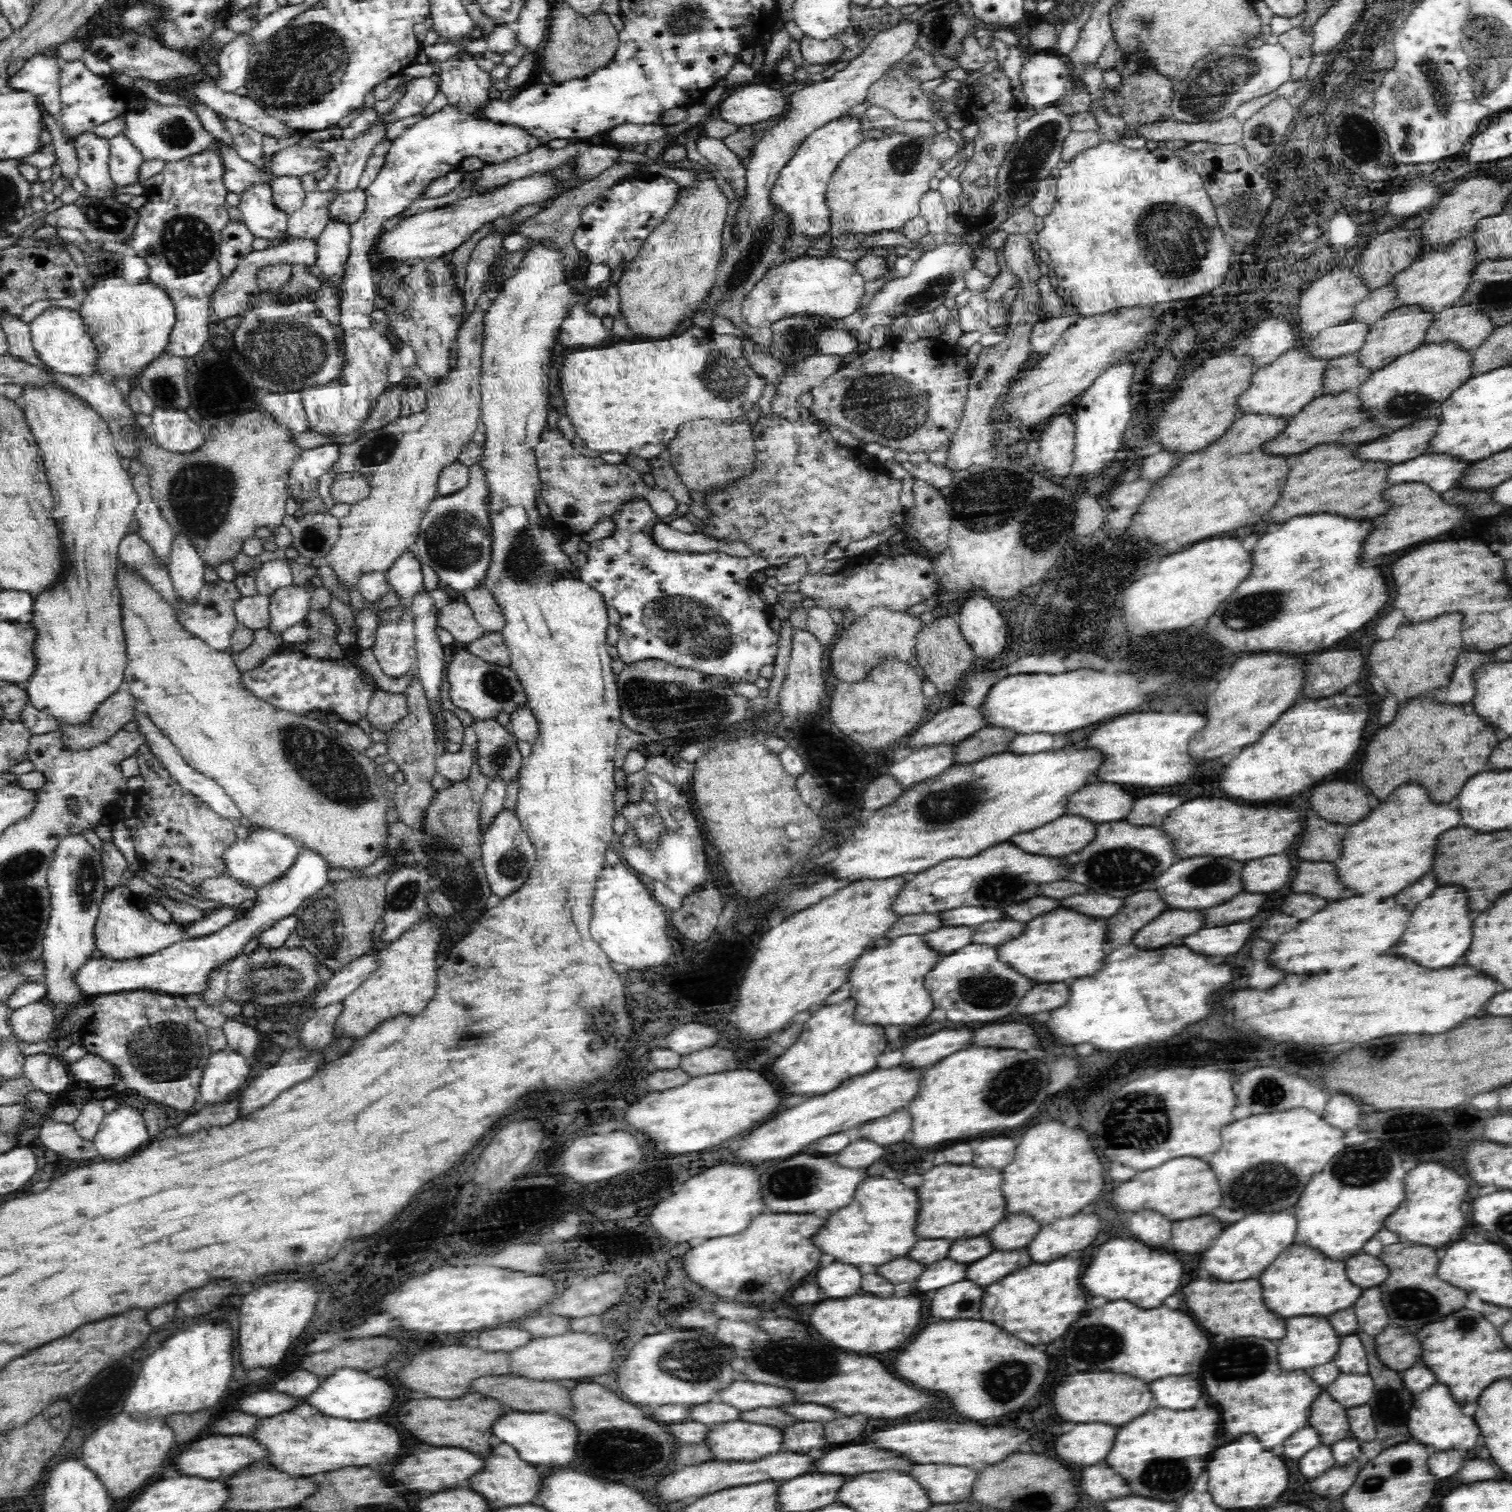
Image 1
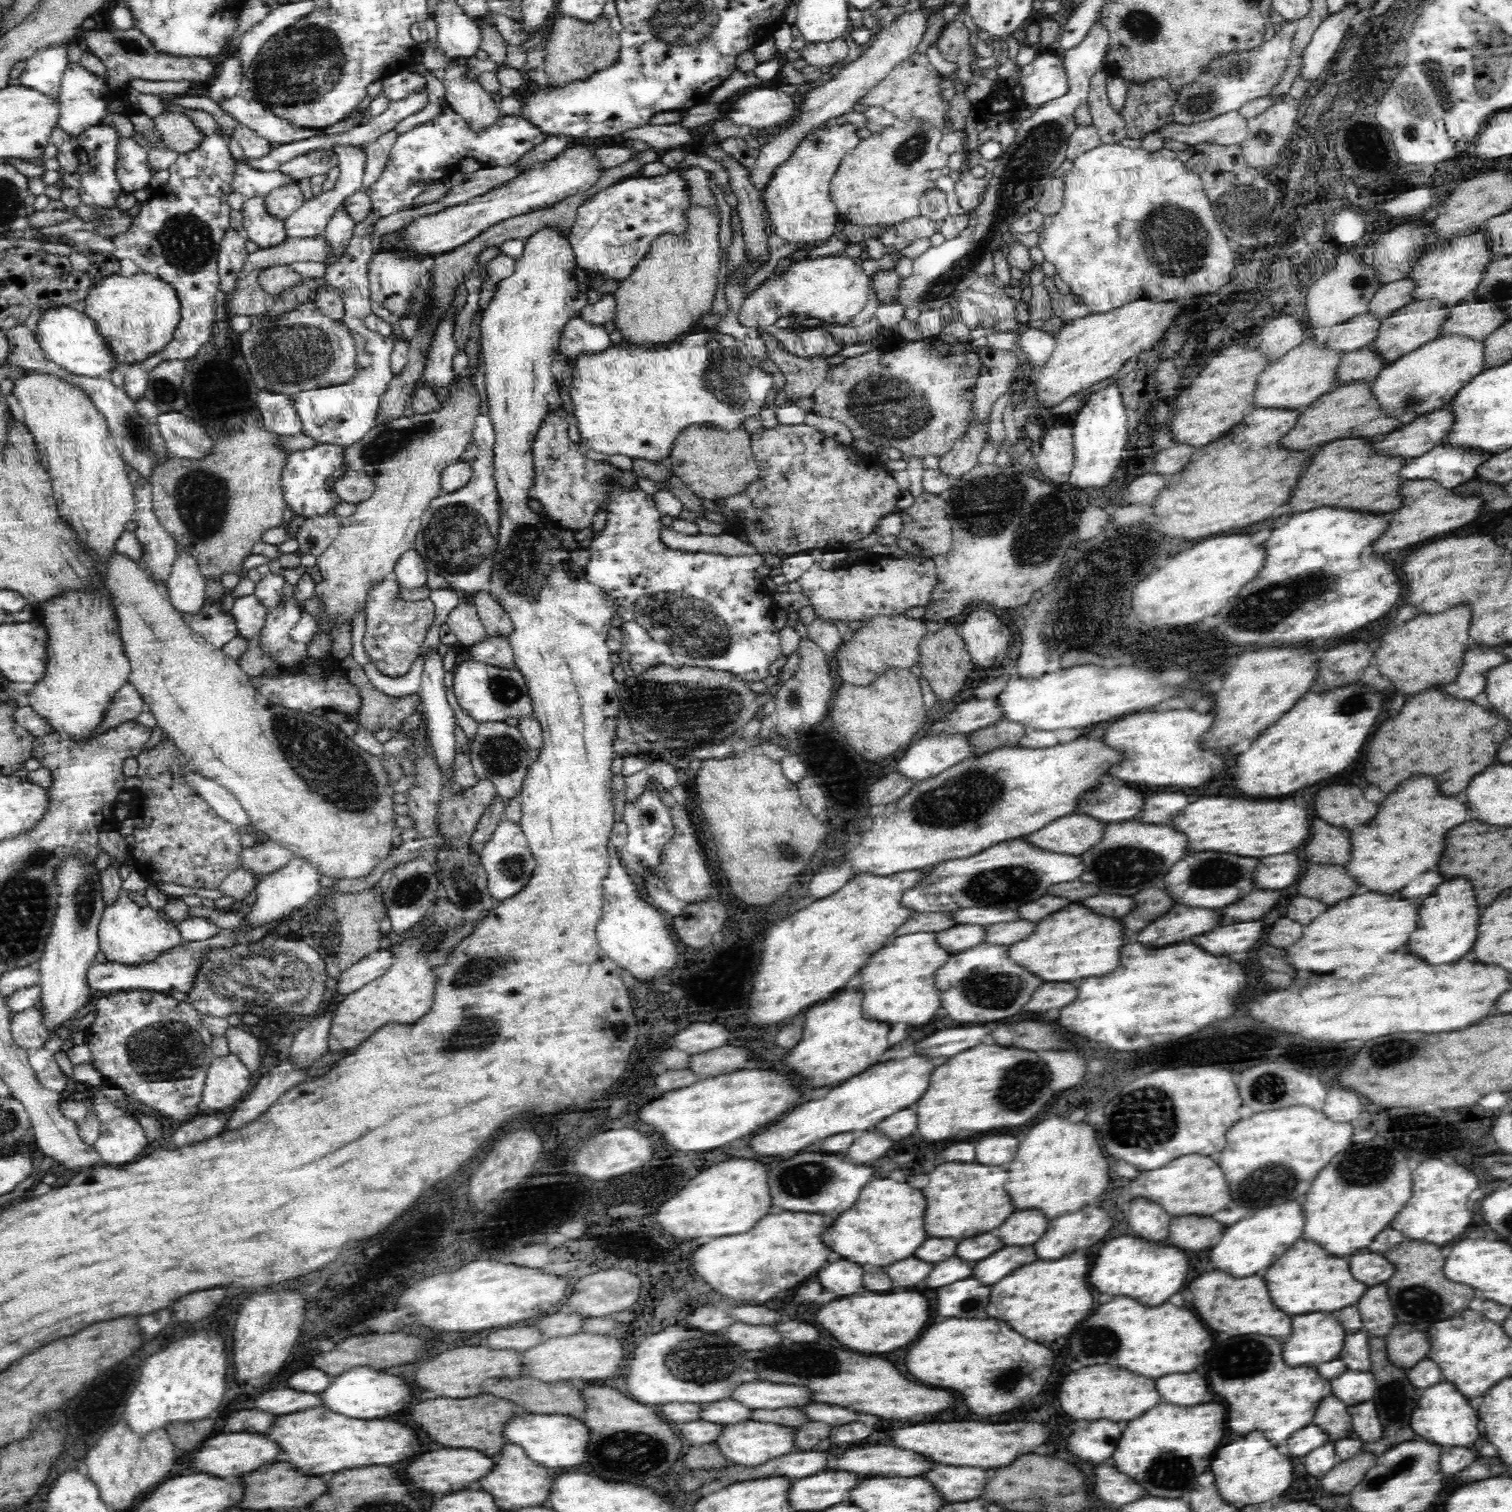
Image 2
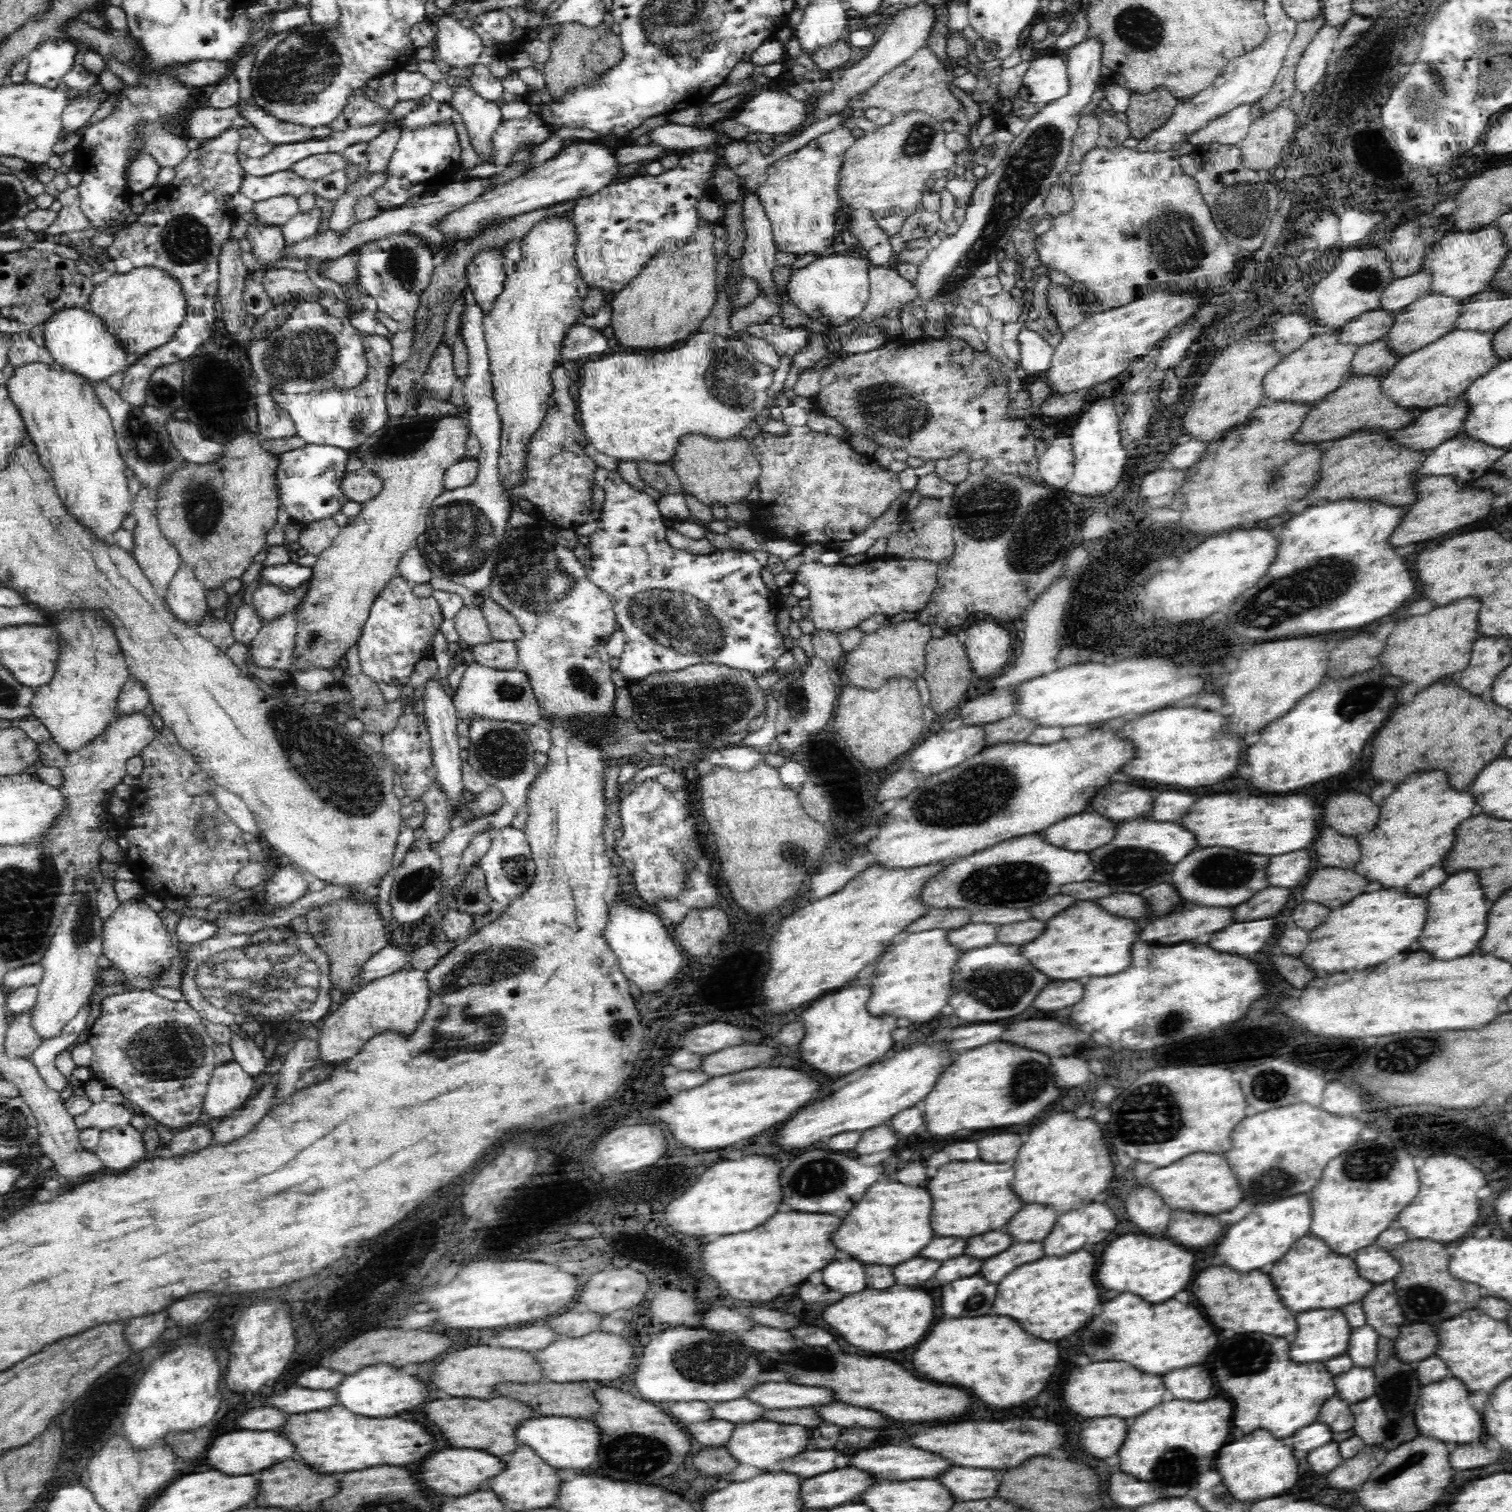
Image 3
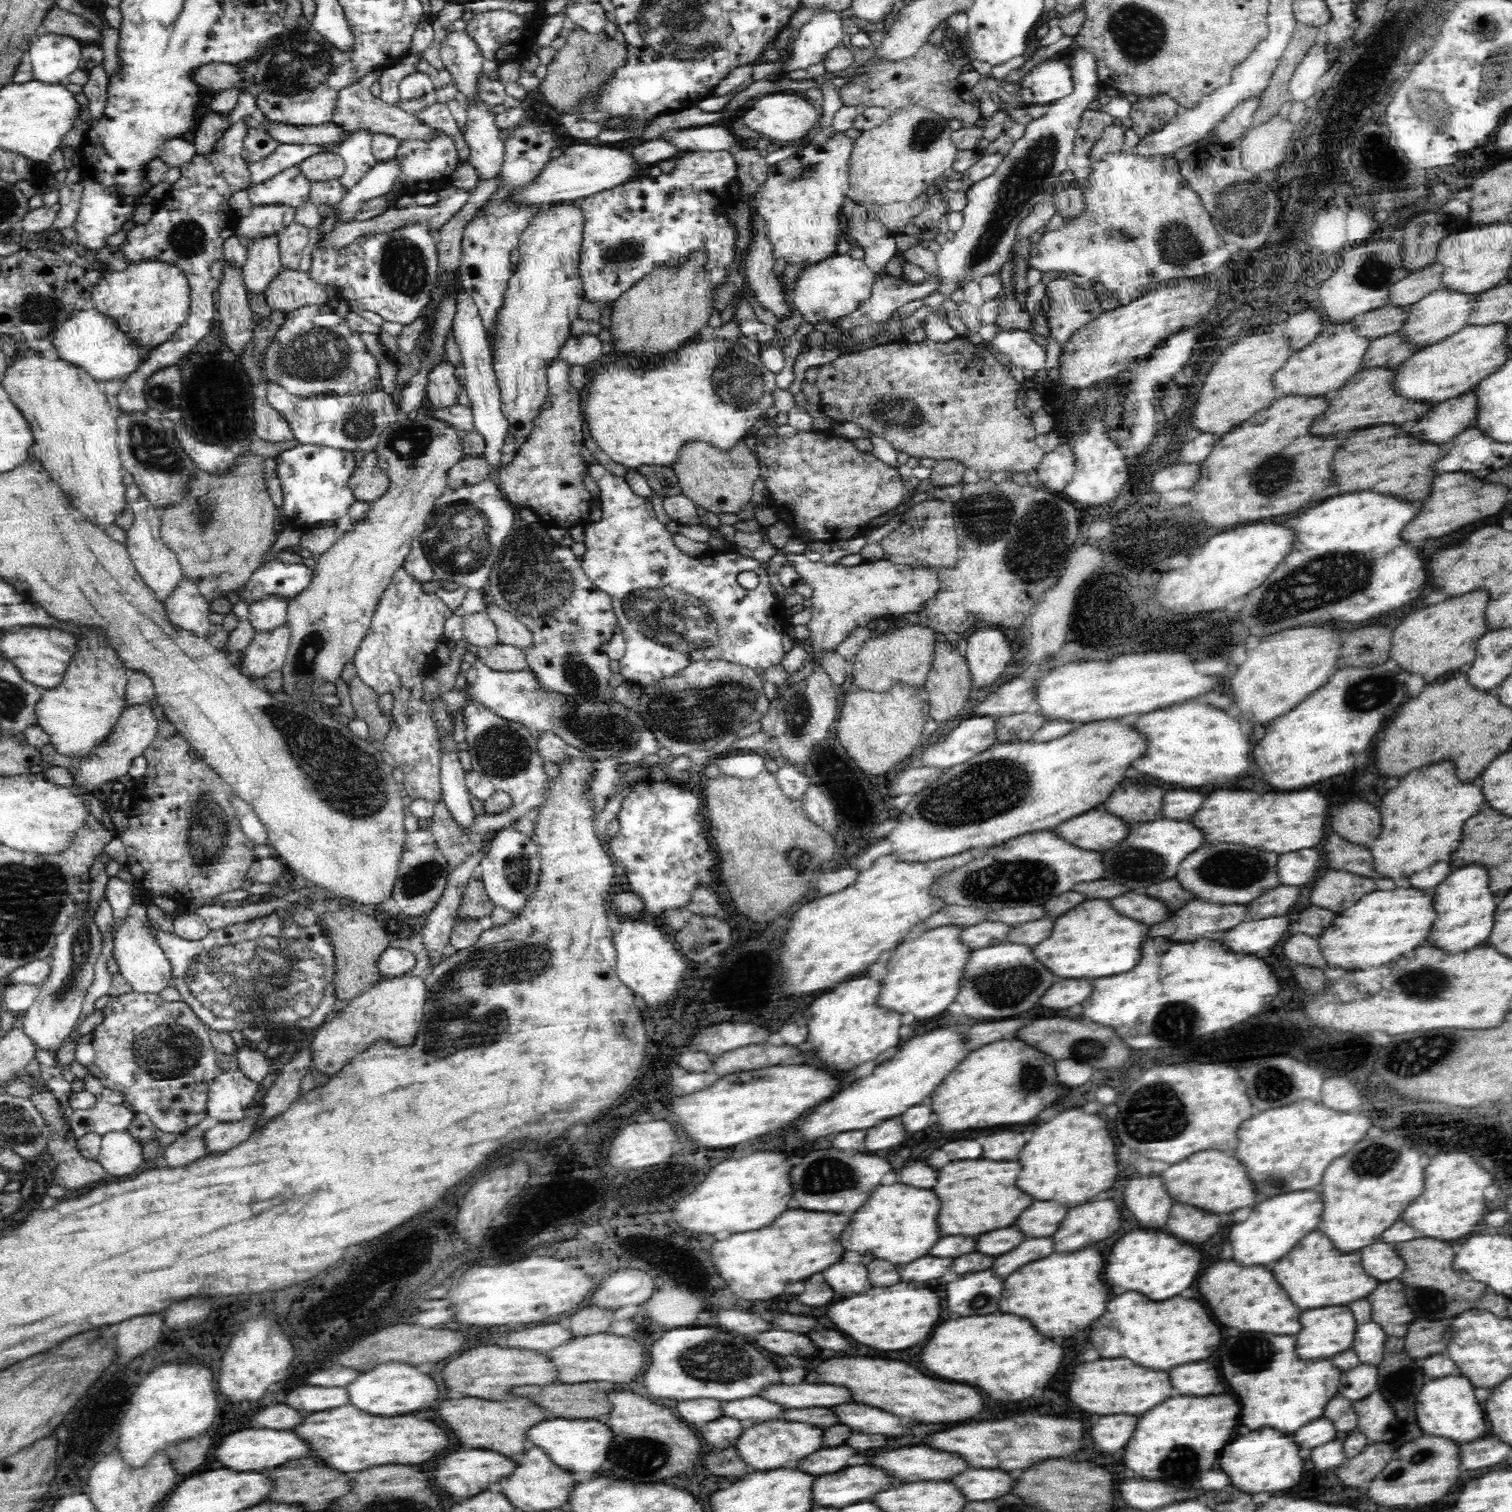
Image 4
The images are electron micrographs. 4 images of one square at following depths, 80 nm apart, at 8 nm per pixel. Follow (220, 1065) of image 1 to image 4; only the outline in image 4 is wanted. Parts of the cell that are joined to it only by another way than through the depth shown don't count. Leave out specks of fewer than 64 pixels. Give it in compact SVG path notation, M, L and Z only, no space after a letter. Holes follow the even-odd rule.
M239 1068L223 1069L209 1086L207 1115L218 1122L236 1122L249 1112L258 1094L258 1084Z

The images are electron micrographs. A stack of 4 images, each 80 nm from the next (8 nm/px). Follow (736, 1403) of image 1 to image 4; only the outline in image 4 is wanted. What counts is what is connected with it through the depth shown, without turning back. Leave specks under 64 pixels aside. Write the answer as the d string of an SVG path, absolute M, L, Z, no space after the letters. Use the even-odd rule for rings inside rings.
M800 1382L794 1386L774 1384L762 1390L760 1396L786 1408L812 1408L812 1406L830 1408L854 1402L850 1400L850 1392L846 1392L846 1388L838 1388L832 1384L808 1384L808 1382Z

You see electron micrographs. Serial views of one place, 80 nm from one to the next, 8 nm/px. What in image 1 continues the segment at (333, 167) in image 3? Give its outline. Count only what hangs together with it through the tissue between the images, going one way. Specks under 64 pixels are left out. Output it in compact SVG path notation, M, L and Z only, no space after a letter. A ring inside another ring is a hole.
M299 143L272 154L268 170L275 177L302 177L324 168L326 164L330 164L332 158L332 154L326 150Z

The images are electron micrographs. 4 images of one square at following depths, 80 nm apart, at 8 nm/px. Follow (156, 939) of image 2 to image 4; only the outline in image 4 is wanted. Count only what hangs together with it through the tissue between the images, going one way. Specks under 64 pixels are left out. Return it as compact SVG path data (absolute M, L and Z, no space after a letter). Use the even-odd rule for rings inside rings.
M134 903L128 911L126 920L120 926L116 926L114 934L109 933L109 938L112 938L114 943L112 958L115 958L119 972L131 984L134 992L160 994L164 988L173 985L171 962L160 942L156 940L156 936L153 936L154 924L146 914L146 903Z

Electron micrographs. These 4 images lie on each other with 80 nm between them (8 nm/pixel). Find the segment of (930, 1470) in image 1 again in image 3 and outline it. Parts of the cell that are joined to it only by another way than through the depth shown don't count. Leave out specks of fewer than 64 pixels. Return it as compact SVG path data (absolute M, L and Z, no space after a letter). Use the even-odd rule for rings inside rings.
M950 1468L948 1472L944 1472L942 1476L935 1476L935 1478L940 1478L940 1482L950 1490L949 1494L954 1494L954 1498L957 1501L969 1501L969 1500L982 1500L986 1498L992 1498L992 1496L996 1496L994 1490L994 1486L998 1485L998 1474L994 1472L994 1470L986 1470L986 1468Z

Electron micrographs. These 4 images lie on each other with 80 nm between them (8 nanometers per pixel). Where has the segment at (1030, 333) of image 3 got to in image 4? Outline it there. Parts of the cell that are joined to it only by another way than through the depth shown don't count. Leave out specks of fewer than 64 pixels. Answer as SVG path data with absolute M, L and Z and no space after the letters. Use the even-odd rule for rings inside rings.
M1012 329L1011 331L1002 330L989 342L983 342L986 348L994 347L1014 366L1022 369L1034 370L1037 372L1045 368L1047 360L1047 350L1034 341L1029 332L1022 329Z

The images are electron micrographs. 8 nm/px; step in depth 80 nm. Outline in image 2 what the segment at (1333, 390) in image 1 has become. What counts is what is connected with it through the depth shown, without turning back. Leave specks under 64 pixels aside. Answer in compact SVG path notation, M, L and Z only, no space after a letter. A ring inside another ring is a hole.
M1370 345L1360 347L1344 354L1341 368L1336 372L1336 384L1373 381L1378 376L1378 372L1386 366L1387 364L1376 356L1374 347Z

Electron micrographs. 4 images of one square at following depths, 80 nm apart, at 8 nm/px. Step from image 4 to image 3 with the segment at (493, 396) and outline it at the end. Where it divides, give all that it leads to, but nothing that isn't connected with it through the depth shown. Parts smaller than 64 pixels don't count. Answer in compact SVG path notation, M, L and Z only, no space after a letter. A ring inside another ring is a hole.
M466 291L463 297L464 311L460 314L458 332L464 337L468 351L464 392L469 407L469 427L481 446L475 459L478 472L475 480L469 485L455 488L452 494L445 490L434 499L426 514L428 528L419 533L416 545L425 556L427 566L431 568L434 576L450 579L481 595L487 592L492 580L511 506L502 494L502 487L499 486L499 441L502 440L502 436L500 419L491 392L490 360L483 334L485 315L469 291Z

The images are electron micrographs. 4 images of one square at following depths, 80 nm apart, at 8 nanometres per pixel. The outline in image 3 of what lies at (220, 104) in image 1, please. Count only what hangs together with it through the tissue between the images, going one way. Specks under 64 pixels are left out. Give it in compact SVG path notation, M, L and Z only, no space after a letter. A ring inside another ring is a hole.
M238 100L235 104L239 115L251 122L266 139L275 145L292 144L293 142L306 142L306 140L324 140L335 130L328 126L316 128L303 127L284 119L278 119L266 112L258 101Z

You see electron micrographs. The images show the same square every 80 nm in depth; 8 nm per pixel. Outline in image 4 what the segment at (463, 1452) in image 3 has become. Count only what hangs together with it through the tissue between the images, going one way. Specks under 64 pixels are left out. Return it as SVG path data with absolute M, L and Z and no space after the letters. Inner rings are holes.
M460 1450L460 1452L450 1452L448 1456L438 1460L434 1468L434 1478L436 1478L436 1484L446 1492L466 1498L466 1496L476 1496L478 1492L484 1492L490 1484L496 1484L498 1480L502 1480L502 1476L510 1476L510 1472L514 1472L514 1462L506 1456L500 1456L498 1452Z

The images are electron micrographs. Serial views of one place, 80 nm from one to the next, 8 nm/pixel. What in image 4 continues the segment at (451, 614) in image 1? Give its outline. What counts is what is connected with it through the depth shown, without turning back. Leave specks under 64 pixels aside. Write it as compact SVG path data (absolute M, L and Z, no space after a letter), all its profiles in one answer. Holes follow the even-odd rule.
M467 613L464 614L463 620L463 637L466 638L468 644L486 648L499 643L496 624L488 617L488 613Z

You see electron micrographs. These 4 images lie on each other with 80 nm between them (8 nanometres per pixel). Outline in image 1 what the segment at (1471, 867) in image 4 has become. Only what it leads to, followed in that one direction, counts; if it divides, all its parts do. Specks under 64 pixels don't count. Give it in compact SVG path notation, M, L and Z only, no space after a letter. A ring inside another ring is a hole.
M1460 886L1438 887L1434 894L1418 904L1412 912L1412 922L1406 928L1402 940L1396 944L1396 954L1414 960L1416 964L1440 970L1458 962L1466 954L1466 944L1470 944L1470 912L1466 912L1466 896L1462 896Z

